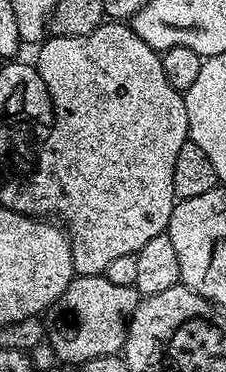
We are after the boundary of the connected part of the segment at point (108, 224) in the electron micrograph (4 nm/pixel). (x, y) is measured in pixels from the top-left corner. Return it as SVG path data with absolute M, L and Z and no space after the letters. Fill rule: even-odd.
M122 20L103 21L102 25L84 36L47 37L36 51L38 51L36 65L40 76L44 76L44 84L48 84L48 96L54 105L52 125L49 127L50 135L47 136L46 143L41 143L40 146L42 174L38 174L38 186L34 186L34 190L38 190L38 206L46 202L50 210L58 210L57 221L64 227L70 240L75 275L102 274L108 268L108 264L112 264L112 260L119 256L137 254L140 248L144 248L144 244L148 244L148 240L152 240L152 236L166 233L166 226L170 222L176 201L172 172L176 168L176 156L180 156L180 148L184 148L190 136L186 100L179 90L168 84L168 76L164 76L161 53L144 44L144 40L140 40L140 36L136 36L133 28Z

